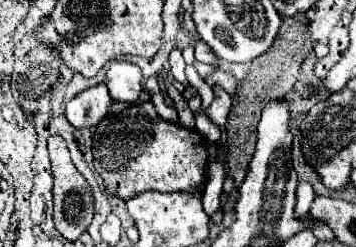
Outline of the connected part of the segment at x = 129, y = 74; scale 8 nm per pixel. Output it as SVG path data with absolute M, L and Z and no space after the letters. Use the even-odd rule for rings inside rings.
M111 62L105 84L115 102L135 102L143 90L143 74L139 66L131 62Z

